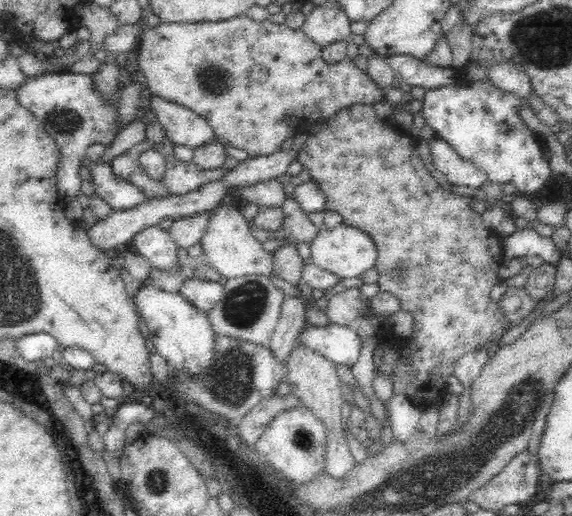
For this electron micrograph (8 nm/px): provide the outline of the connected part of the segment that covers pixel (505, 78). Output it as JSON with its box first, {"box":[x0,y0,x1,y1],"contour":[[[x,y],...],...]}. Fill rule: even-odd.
{"box":[488,63,531,99],"contour":[[[497,63],[488,69],[490,81],[501,91],[525,99],[531,95],[530,77],[519,66],[513,63]]]}

